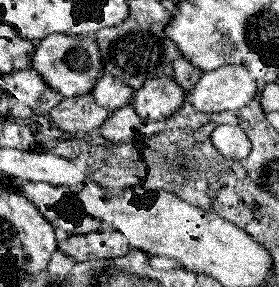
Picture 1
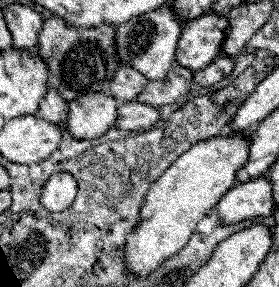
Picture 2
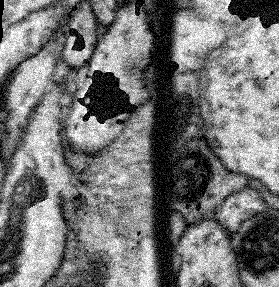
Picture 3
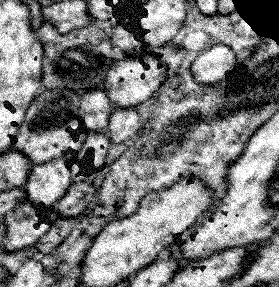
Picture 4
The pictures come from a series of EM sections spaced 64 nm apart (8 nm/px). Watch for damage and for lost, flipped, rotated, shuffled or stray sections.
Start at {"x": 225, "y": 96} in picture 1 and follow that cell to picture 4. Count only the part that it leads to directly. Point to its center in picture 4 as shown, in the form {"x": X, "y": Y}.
{"x": 163, "y": 13}

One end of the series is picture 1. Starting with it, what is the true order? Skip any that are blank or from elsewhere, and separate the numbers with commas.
1, 2, 3, 4

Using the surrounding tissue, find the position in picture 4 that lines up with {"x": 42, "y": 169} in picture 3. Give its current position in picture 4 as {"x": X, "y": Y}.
{"x": 269, "y": 192}

